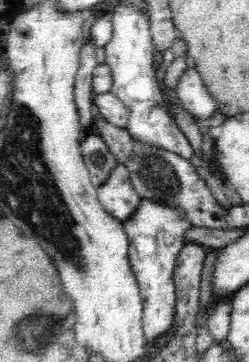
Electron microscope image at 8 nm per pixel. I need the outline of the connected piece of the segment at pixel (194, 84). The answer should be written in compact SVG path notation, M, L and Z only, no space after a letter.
M195 67L187 68L181 74L175 89L176 97L195 119L207 119L215 113L216 101L207 92L207 87Z

